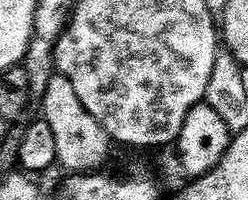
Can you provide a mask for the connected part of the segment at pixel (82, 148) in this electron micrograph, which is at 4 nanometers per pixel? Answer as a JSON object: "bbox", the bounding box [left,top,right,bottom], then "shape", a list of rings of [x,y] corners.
{"bbox":[38,74,110,174],"shape":[[[54,74],[50,82],[46,82],[44,96],[38,102],[39,107],[44,107],[42,118],[46,126],[50,126],[50,131],[54,133],[54,150],[56,151],[56,164],[64,167],[68,174],[87,174],[99,169],[100,164],[108,156],[108,144],[110,137],[106,130],[82,106],[82,101],[78,98],[78,93],[74,91],[74,86],[70,86],[70,78]]]}

